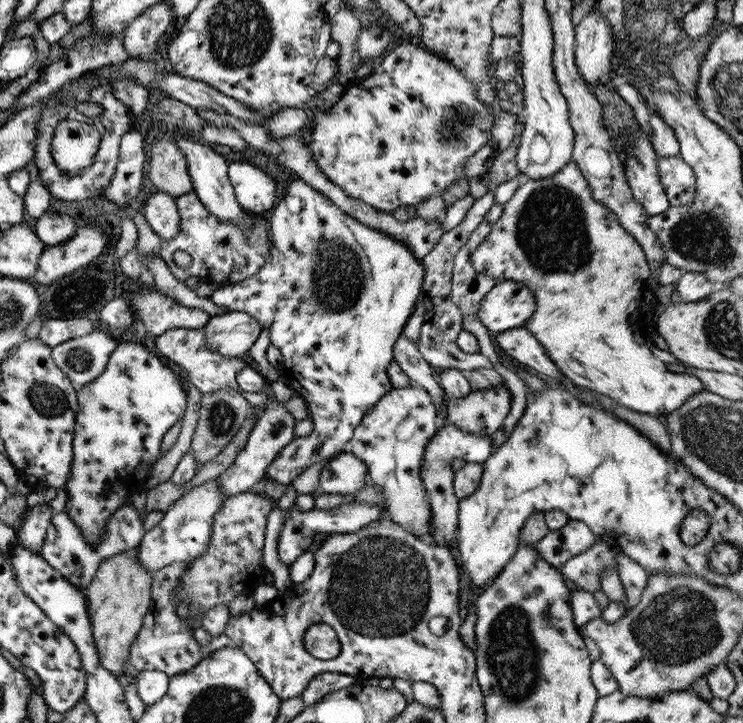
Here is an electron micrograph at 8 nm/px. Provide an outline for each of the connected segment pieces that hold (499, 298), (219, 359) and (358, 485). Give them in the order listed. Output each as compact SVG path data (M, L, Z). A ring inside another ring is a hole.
M500 281L483 296L477 316L492 334L525 327L536 313L536 300L524 284Z
M182 327L172 328L172 330L166 330L164 334L154 338L154 344L156 351L169 363L172 363L175 367L178 367L187 379L201 394L212 394L218 390L231 389L238 392L250 402L252 407L262 406L268 402L267 388L263 388L261 392L250 393L241 390L238 387L236 376L246 366L252 366L250 358L246 355L238 356L238 358L228 358L228 356L220 356L218 352L206 348L206 342L204 342L204 328L200 329L185 329Z
M352 452L336 454L320 472L319 493L350 496L360 492L369 478L368 465Z

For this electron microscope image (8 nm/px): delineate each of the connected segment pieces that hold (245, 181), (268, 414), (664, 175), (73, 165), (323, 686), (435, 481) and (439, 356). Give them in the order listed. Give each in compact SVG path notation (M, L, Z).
M229 163L228 176L237 201L252 214L274 208L276 181L255 164Z
M277 381L270 384L274 394L276 394L276 401L268 403L264 414L258 418L255 426L250 431L248 440L244 448L236 456L236 460L220 474L220 489L224 493L224 498L228 498L238 493L250 490L256 482L264 479L264 474L268 470L268 466L276 460L276 454L280 454L280 450L284 448L292 439L296 438L294 433L294 426L296 426L296 419L284 407L284 401L292 398L295 394L293 389L290 389L284 382Z
M656 153L660 184L672 206L686 205L694 199L696 176L684 159L676 156L662 157Z
M62 120L52 137L51 153L54 163L68 175L76 175L91 166L100 145L99 129L84 120Z
M322 672L316 675L301 694L305 706L313 705L328 693L356 684L355 675Z
M447 423L443 427L439 427L436 434L430 438L430 442L426 444L426 454L424 454L424 464L420 468L420 477L426 487L430 507L432 507L434 530L430 532L430 536L436 546L456 545L456 540L458 540L458 503L460 503L460 499L454 492L454 472L450 463L456 458L462 458L468 462L486 462L495 451L492 446L494 438L490 435L476 435L476 433L464 431L460 427Z
M490 189L481 198L476 199L472 208L464 216L464 220L458 226L452 228L452 230L444 232L440 242L434 246L434 249L427 256L421 259L426 272L422 300L428 316L421 326L417 348L431 367L439 366L443 369L456 368L459 372L480 367L494 368L492 362L481 353L468 354L458 348L456 339L458 339L458 333L463 329L463 315L458 306L451 300L454 258L465 246L466 242L468 242L472 231L485 222L484 218L486 218L486 214L488 214L494 203L494 195L492 195L492 190Z

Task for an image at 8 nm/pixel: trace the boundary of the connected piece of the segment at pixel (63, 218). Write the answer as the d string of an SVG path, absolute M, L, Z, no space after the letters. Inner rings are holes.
M48 209L34 224L34 232L45 247L50 247L69 240L76 233L76 227L72 215Z

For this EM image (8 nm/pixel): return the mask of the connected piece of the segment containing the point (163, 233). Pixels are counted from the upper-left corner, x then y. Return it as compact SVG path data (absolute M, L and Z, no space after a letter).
M156 191L146 199L142 207L150 228L160 235L162 240L169 240L178 233L180 215L175 197L164 191Z

